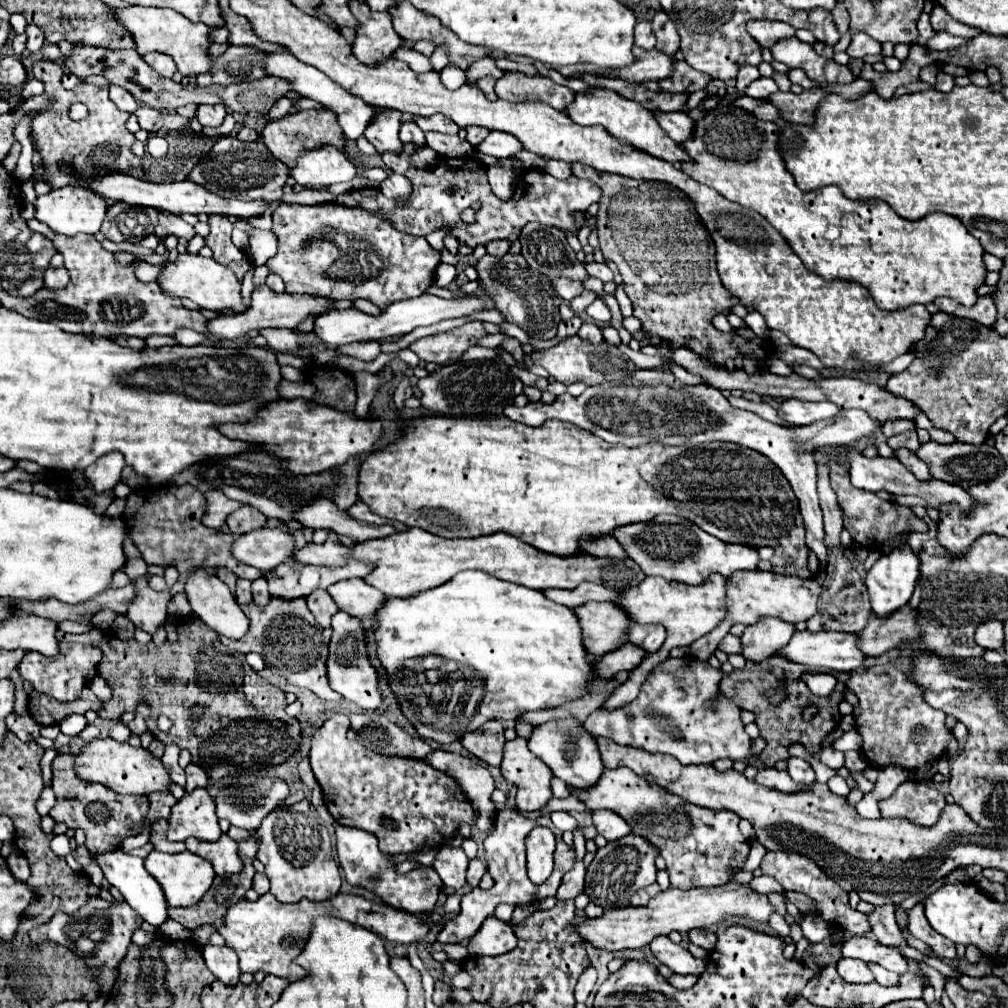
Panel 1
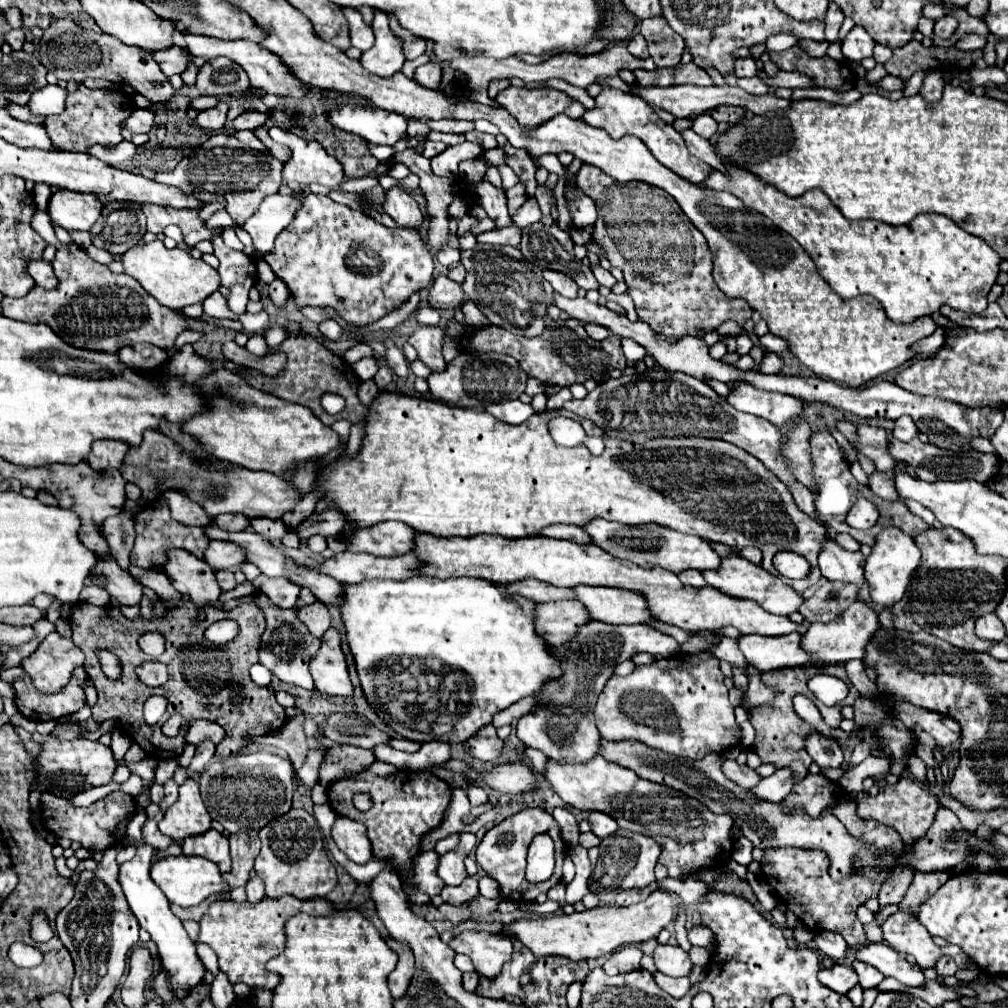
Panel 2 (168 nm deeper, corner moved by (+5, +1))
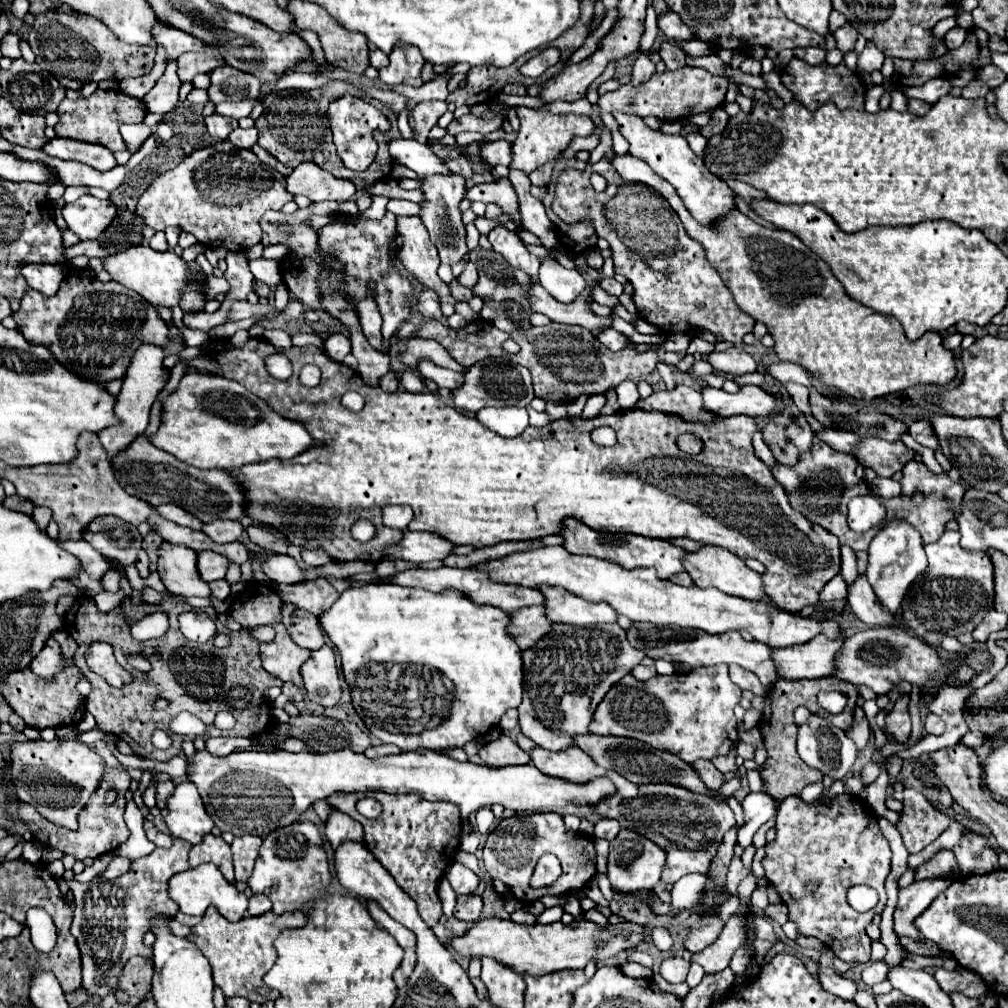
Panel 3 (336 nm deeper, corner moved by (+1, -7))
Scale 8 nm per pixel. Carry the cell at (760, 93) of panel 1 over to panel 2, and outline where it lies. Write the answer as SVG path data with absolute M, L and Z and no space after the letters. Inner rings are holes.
M758 75L748 77L748 79L738 79L738 87L742 87L744 91L748 91L752 95L766 95L768 93L768 85L764 81L760 81Z

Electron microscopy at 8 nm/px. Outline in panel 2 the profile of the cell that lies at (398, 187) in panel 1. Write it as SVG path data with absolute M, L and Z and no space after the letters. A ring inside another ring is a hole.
M394 185L386 191L386 201L382 207L400 227L420 229L424 221L424 215L420 213L416 199L400 185Z

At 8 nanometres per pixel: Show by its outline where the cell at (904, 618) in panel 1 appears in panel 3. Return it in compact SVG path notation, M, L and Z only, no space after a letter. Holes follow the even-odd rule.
M818 635L804 645L772 649L772 661L776 659L776 671L782 679L826 677L834 669L834 657L842 649L842 643L840 639Z

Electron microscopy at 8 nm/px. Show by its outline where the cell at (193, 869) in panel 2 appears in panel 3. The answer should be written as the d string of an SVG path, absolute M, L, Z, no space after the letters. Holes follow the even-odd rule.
M204 863L196 869L188 869L188 871L182 871L178 875L174 875L170 879L170 897L178 903L180 911L186 913L186 915L204 915L204 911L208 909L208 905L214 905L220 915L224 915L228 921L240 921L244 915L246 915L246 907L248 907L248 899L244 893L240 893L232 883L228 883L220 869L216 869L216 865L212 863Z

